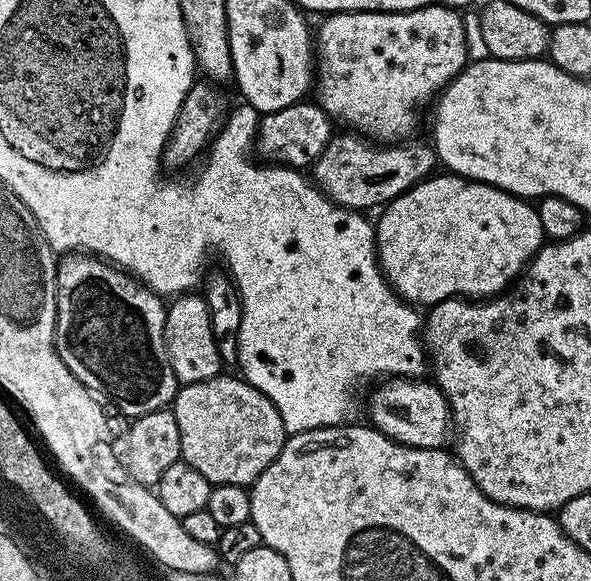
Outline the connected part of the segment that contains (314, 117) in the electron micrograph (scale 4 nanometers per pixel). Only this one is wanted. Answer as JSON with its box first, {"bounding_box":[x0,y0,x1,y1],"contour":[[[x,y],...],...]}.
{"bounding_box":[253,100,333,170],"contour":[[[302,100],[290,104],[282,110],[264,113],[257,122],[253,146],[256,155],[268,163],[277,163],[296,170],[306,169],[314,165],[330,142],[333,135],[332,119],[318,104]]]}

